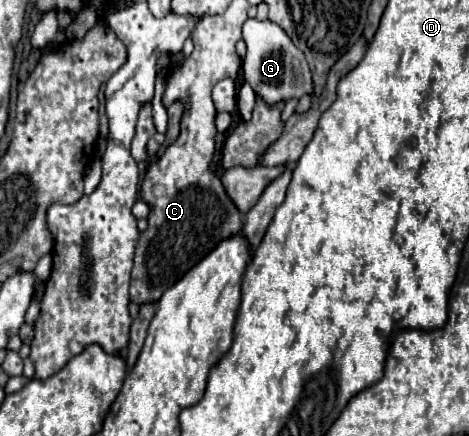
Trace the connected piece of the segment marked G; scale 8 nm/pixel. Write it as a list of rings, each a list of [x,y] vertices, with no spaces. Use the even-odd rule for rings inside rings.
[[[248,18],[244,22],[244,42],[248,46],[248,54],[244,58],[244,78],[250,82],[254,92],[262,96],[268,104],[276,104],[280,100],[302,98],[304,94],[314,94],[312,72],[304,58],[304,52],[292,44],[290,36],[272,20]]]

